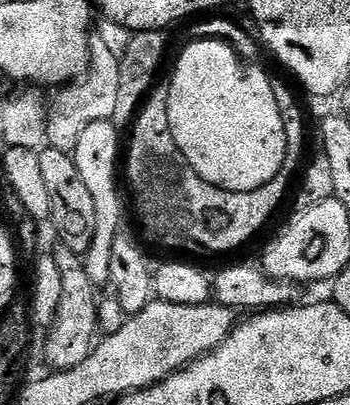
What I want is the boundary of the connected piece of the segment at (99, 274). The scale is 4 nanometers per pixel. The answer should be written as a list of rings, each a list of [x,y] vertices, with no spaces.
[[[99,120],[86,125],[83,135],[79,135],[79,143],[72,151],[75,167],[79,167],[79,176],[91,190],[95,198],[95,239],[91,239],[91,247],[83,255],[87,279],[98,287],[109,285],[111,275],[111,247],[122,232],[121,229],[121,193],[117,190],[117,152],[122,152],[122,134],[112,120]]]

